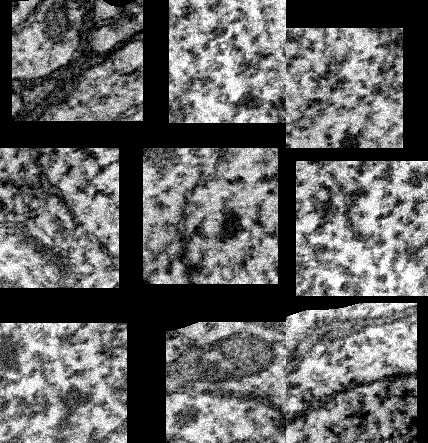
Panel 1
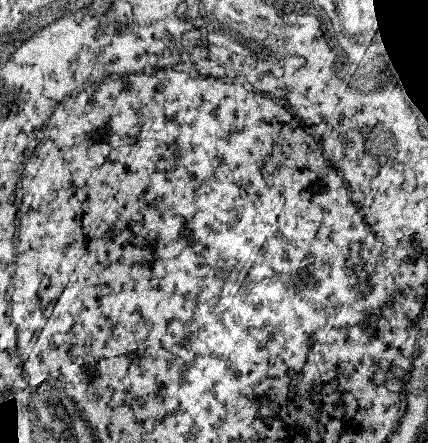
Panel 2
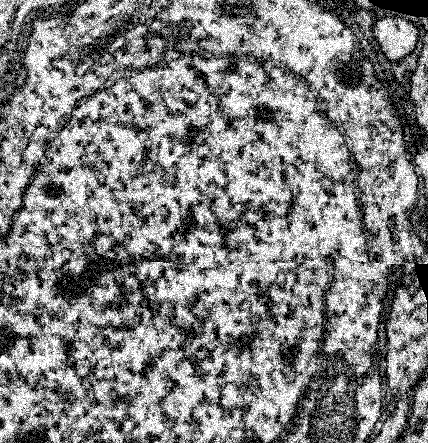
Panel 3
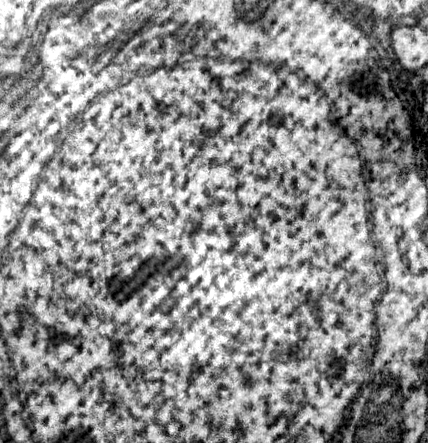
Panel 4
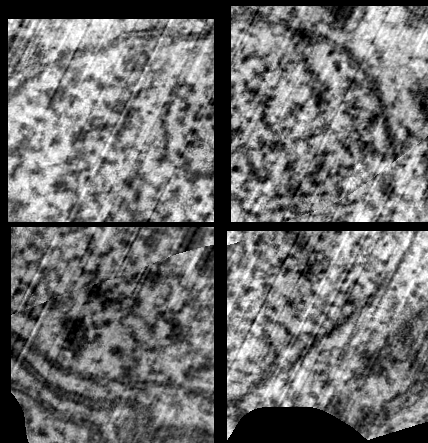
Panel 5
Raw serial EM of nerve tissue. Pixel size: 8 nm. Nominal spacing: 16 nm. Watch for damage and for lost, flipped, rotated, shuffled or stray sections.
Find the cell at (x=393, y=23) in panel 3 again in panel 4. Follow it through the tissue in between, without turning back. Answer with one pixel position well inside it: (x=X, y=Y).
(x=412, y=45)

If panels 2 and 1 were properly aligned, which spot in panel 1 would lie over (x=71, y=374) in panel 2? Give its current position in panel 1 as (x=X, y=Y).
(x=181, y=399)

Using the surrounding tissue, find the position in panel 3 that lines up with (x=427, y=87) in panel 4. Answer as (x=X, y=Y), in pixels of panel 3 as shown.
(x=413, y=75)

